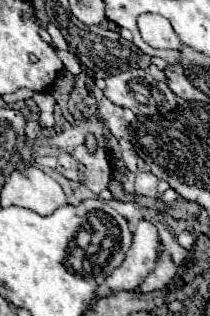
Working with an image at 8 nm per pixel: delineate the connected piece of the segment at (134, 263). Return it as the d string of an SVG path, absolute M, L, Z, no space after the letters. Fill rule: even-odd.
M141 219L133 235L133 245L127 251L127 259L105 279L103 285L97 287L97 297L107 297L117 291L137 291L157 263L157 241L157 227L151 221Z

